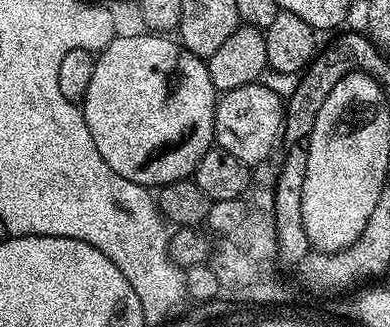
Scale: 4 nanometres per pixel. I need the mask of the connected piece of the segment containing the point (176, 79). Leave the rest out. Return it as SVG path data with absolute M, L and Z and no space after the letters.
M141 32L142 34L126 34L115 37L113 42L109 42L105 50L101 51L94 59L92 68L92 81L88 83L88 92L80 103L80 109L84 120L88 124L88 132L92 132L92 141L96 143L96 148L100 156L104 156L104 161L112 172L124 176L124 180L132 180L136 184L147 188L161 188L178 182L182 178L190 178L194 169L200 164L204 152L208 152L215 145L214 136L214 107L216 105L216 91L212 84L212 76L208 72L205 61L198 58L192 52L188 52L181 41L173 37Z

